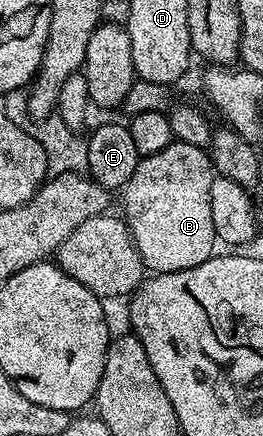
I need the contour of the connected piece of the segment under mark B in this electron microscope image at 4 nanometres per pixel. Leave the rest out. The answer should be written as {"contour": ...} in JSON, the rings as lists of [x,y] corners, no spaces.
{"contour":[[[179,140],[164,146],[160,154],[139,159],[136,171],[124,189],[124,219],[142,263],[151,273],[188,270],[215,255],[212,218],[215,175],[207,149],[188,146]]]}

